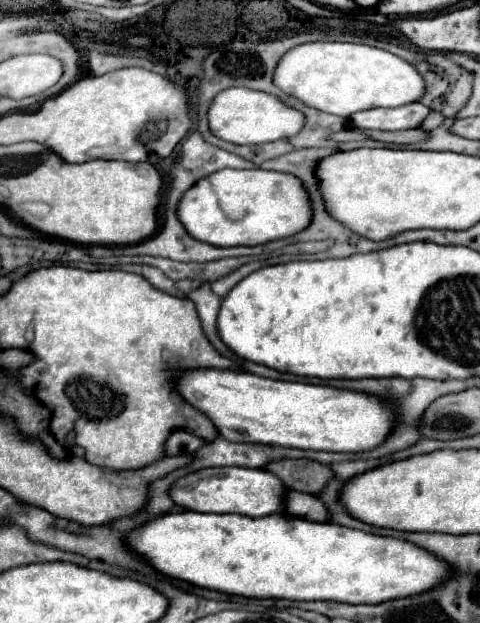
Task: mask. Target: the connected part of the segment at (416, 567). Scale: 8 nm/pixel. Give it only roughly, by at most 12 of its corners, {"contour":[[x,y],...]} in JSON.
{"contour":[[286,513],[128,533],[168,577],[378,605],[448,581],[410,541]]}

